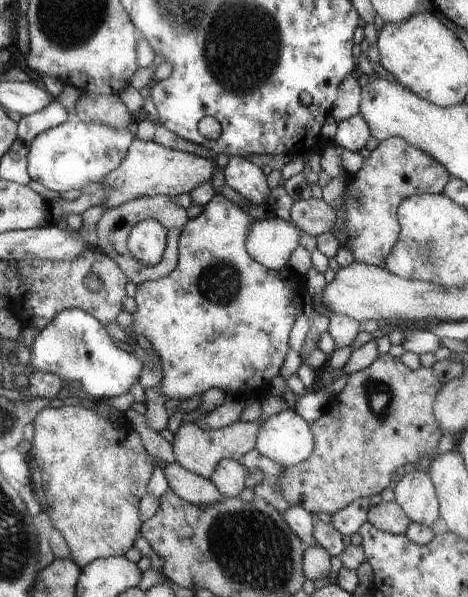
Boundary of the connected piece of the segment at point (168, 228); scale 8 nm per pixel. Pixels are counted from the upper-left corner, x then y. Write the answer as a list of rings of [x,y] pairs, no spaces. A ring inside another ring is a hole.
[[[156,195],[155,197],[138,197],[128,202],[123,202],[118,206],[108,208],[99,219],[97,219],[96,225],[96,248],[103,254],[107,255],[111,261],[117,263],[117,267],[123,271],[123,275],[133,283],[143,283],[147,280],[156,280],[160,277],[169,275],[173,269],[178,258],[178,239],[183,225],[187,223],[187,213],[183,207],[179,207],[175,203],[174,197],[165,197],[165,195]],[[146,219],[154,219],[163,225],[165,229],[165,247],[162,253],[162,258],[159,263],[149,267],[149,265],[143,265],[139,263],[137,259],[133,259],[133,255],[127,251],[126,241],[127,235],[131,228],[140,221]]]

